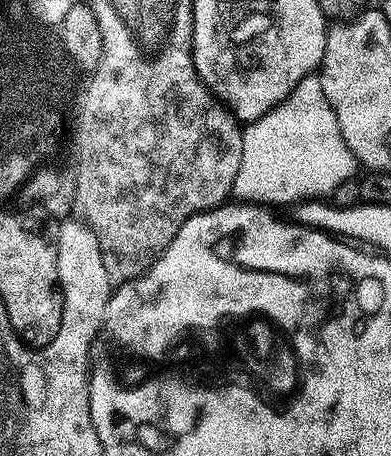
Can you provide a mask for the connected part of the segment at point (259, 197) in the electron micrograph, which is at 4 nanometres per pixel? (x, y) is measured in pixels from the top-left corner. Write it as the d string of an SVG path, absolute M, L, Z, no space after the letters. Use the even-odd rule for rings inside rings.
M321 75L305 76L283 100L277 101L271 111L260 118L260 121L258 126L260 138L244 140L242 165L236 174L233 190L233 195L239 201L259 206L298 204L301 200L314 200L317 196L326 196L329 192L336 191L341 184L355 179L354 171L359 171L360 165L354 159L352 150L348 150L348 142L344 134L340 134L340 122L336 122L336 114L328 98L324 98Z

